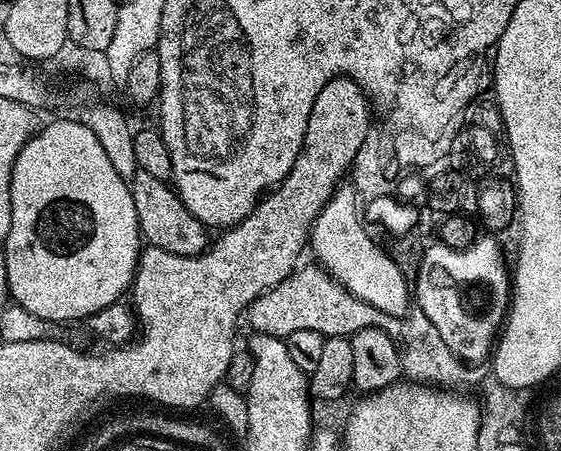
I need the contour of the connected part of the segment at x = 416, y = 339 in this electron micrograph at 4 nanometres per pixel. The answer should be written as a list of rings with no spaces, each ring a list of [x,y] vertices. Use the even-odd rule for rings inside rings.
[[[306,265],[298,266],[297,270],[293,272],[292,275],[288,275],[286,279],[283,281],[279,281],[279,285],[275,285],[273,288],[270,289],[267,293],[263,293],[259,296],[256,300],[254,300],[253,303],[249,304],[247,308],[247,319],[249,315],[249,323],[251,326],[253,326],[252,330],[256,332],[258,335],[270,335],[271,337],[275,337],[276,339],[283,339],[285,340],[287,336],[289,336],[291,333],[297,332],[298,329],[311,329],[315,333],[319,333],[320,335],[324,335],[326,337],[330,335],[343,335],[343,336],[350,336],[354,335],[355,333],[359,333],[359,329],[371,329],[374,327],[375,329],[383,329],[383,333],[387,333],[392,337],[392,339],[396,340],[398,343],[401,343],[403,348],[403,358],[402,358],[402,370],[404,371],[404,374],[414,382],[423,382],[427,385],[438,385],[447,389],[469,389],[465,387],[469,387],[473,385],[473,387],[480,386],[482,380],[486,378],[491,373],[490,366],[481,359],[475,359],[472,362],[472,365],[470,365],[468,362],[461,362],[460,358],[456,356],[453,351],[451,351],[451,348],[447,346],[446,342],[444,342],[443,339],[441,339],[441,334],[431,323],[429,320],[429,317],[425,315],[422,311],[415,309],[412,310],[413,313],[407,317],[402,317],[401,315],[391,315],[387,313],[383,313],[379,309],[375,308],[373,305],[367,305],[367,301],[363,301],[359,297],[355,297],[348,289],[345,288],[345,286],[342,285],[342,283],[339,282],[338,279],[333,278],[332,275],[329,274],[328,271],[325,270],[324,267],[320,265],[312,265],[313,267],[305,267]]]

